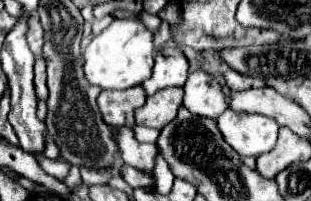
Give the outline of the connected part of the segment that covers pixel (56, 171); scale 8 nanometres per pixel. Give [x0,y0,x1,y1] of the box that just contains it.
[35,156,69,180]

